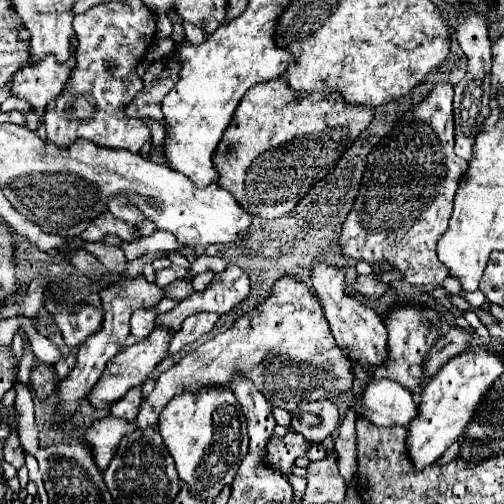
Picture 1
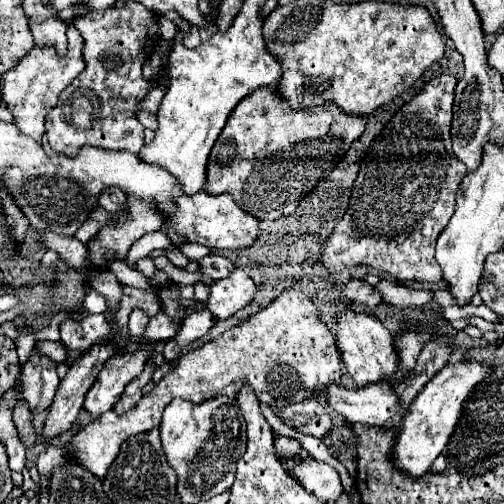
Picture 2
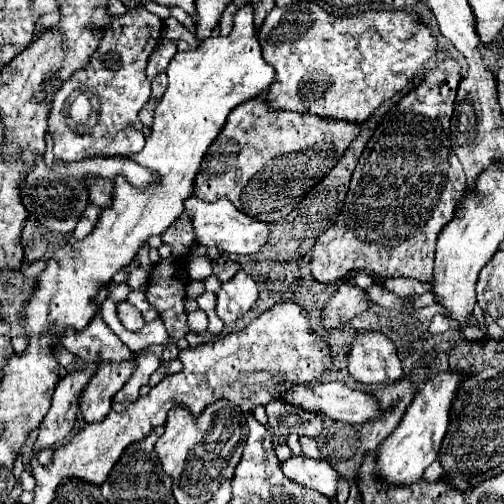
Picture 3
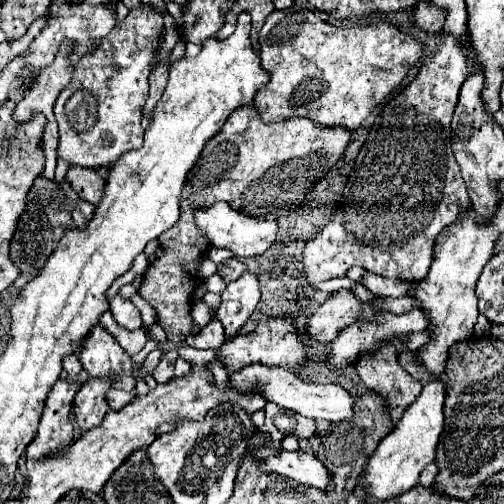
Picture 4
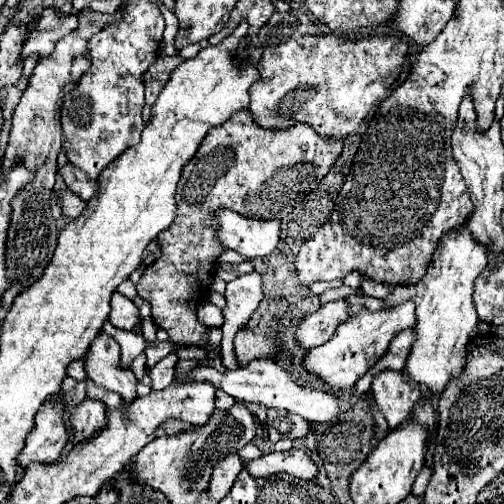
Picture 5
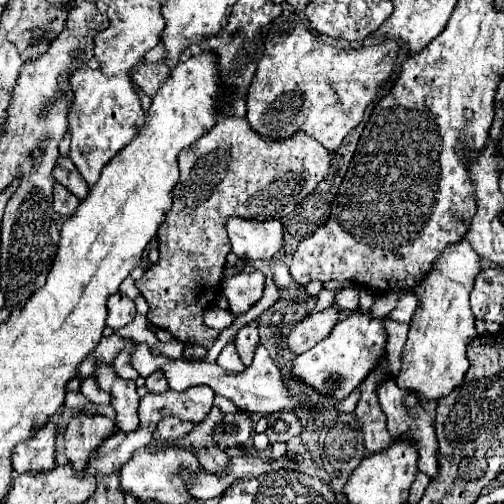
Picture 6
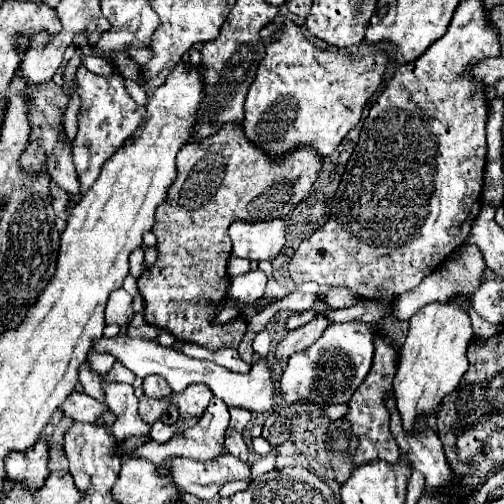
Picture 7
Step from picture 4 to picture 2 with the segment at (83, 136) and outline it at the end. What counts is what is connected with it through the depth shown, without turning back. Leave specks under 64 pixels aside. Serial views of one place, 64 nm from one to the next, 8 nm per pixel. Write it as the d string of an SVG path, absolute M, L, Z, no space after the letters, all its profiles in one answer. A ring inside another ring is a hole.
M126 2L122 8L108 6L104 10L92 10L84 16L76 16L72 24L84 38L82 54L86 68L80 72L80 76L76 76L76 80L72 80L68 88L64 88L58 104L46 116L46 136L52 150L72 156L82 144L92 144L106 150L128 150L132 154L138 154L144 146L144 126L138 122L134 108L150 88L150 82L142 76L142 64L146 62L146 56L154 50L154 44L158 42L156 14L140 2Z

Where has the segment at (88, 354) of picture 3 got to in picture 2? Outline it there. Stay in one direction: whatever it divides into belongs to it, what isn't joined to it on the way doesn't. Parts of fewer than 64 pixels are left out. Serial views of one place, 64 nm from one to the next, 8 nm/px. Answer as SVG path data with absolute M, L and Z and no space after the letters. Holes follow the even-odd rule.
M82 314L80 320L66 318L60 324L60 340L68 350L86 352L92 344L112 338L104 314Z

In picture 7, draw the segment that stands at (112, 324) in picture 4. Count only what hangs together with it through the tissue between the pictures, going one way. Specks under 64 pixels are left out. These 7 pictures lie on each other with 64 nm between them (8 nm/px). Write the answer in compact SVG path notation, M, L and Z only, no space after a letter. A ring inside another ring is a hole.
M116 362L112 366L112 370L106 374L106 380L114 380L114 382L134 382L136 380L136 374L130 372L128 368L124 368L124 364Z

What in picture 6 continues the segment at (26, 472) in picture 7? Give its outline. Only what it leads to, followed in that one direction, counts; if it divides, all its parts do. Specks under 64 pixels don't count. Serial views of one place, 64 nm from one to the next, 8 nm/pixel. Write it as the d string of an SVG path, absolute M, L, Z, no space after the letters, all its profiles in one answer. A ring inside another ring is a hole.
M46 422L44 426L32 432L24 444L18 444L12 452L12 466L16 472L48 472L56 466L54 448L56 448L58 426Z

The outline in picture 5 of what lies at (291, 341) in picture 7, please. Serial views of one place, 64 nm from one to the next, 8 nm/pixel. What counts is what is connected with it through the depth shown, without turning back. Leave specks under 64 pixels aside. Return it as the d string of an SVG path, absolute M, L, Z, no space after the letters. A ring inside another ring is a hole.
M344 298L328 302L300 322L296 330L296 340L304 348L314 348L318 344L324 344L332 338L336 328L348 318L350 318L350 304Z

